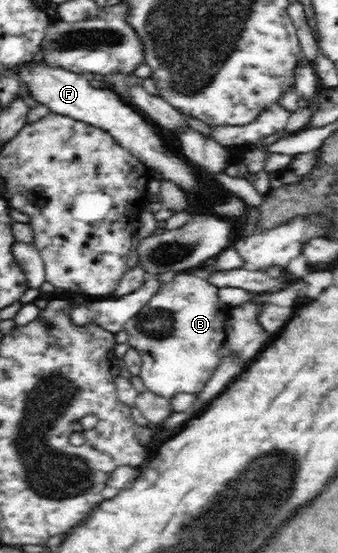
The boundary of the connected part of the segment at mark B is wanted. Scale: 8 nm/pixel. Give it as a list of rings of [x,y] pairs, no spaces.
[[[177,273],[169,283],[163,284],[161,291],[157,291],[157,295],[153,295],[151,301],[148,301],[135,317],[124,323],[124,330],[129,335],[127,343],[141,353],[143,364],[138,376],[150,393],[166,400],[175,399],[181,393],[197,395],[211,379],[219,360],[225,356],[225,319],[232,309],[232,306],[219,299],[217,288],[201,273]]]

